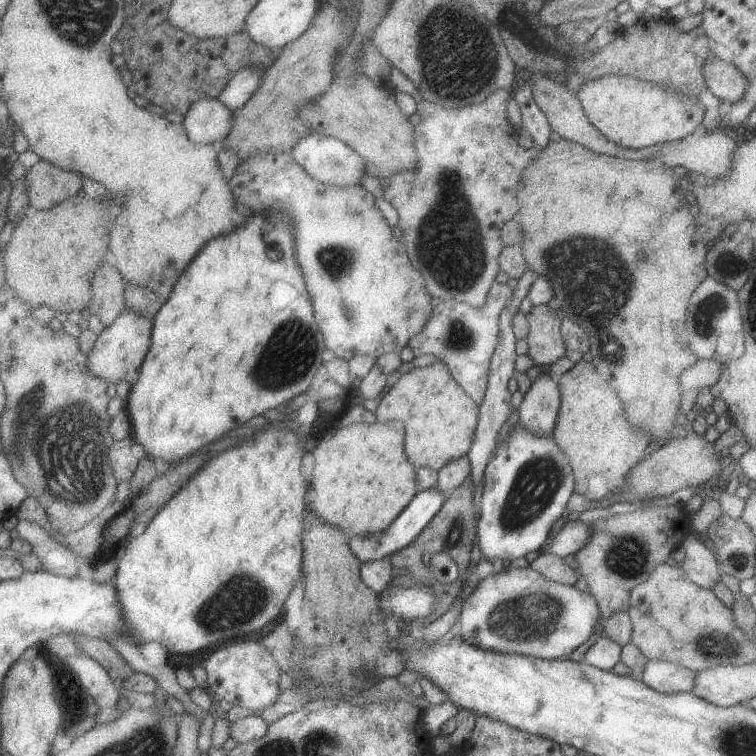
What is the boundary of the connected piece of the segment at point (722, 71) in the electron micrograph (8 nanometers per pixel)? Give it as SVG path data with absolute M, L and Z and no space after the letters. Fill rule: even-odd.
M714 58L709 63L703 66L703 75L707 84L707 88L722 100L722 102L728 100L732 104L741 101L746 94L749 80L734 62L723 61L720 58Z

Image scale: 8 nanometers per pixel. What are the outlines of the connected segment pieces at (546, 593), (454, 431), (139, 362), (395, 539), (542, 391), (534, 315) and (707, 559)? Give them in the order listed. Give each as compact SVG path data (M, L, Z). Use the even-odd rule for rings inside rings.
M510 566L483 578L464 599L458 636L485 651L562 659L590 638L600 616L598 603L590 593L546 578L531 566Z
M438 361L403 373L398 383L379 400L377 420L402 421L405 424L404 453L417 467L439 471L451 460L471 454L479 421L479 404L452 378L448 366Z
M128 309L114 325L106 328L99 336L95 349L88 355L90 357L89 371L94 376L102 377L109 384L115 385L126 380L130 372L134 370L140 372L153 347L154 329L155 321Z
M436 487L420 491L420 494L416 494L412 498L407 508L395 518L395 522L384 532L352 537L352 548L362 559L362 562L374 562L375 560L391 556L397 550L404 548L406 545L410 545L427 528L427 524L438 514L445 500L446 497L443 495L443 492Z
M544 372L531 382L518 412L520 422L537 435L553 435L561 405L559 384Z
M547 303L533 305L526 314L529 322L528 354L536 364L547 366L563 358L567 350L561 333L561 321Z
M690 534L683 540L686 556L680 564L688 578L705 589L712 590L721 573L716 561L716 556L700 539Z

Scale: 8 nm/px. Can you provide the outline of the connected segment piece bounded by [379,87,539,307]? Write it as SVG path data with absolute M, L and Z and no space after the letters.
M515 87L510 89L498 89L494 93L489 94L480 104L468 105L455 109L445 109L437 104L424 101L419 103L417 112L422 117L421 122L415 126L415 146L417 155L419 156L419 166L414 170L401 171L393 176L385 179L379 179L384 190L384 199L391 202L393 207L399 214L398 226L404 230L404 242L408 244L408 254L412 264L419 270L425 282L427 283L427 291L434 298L442 301L462 301L475 307L481 307L486 304L490 287L496 279L499 268L499 256L501 250L505 247L501 237L501 228L508 222L516 218L521 209L517 192L523 181L524 169L539 156L539 148L532 147L525 149L518 143L519 133L510 124L508 119L508 100L513 98Z

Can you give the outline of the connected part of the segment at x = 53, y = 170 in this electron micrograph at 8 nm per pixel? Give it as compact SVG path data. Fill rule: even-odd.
M46 160L36 163L28 171L26 178L31 203L38 211L54 209L85 188L82 173L66 170Z

